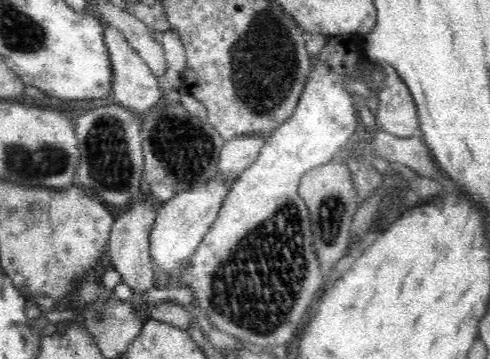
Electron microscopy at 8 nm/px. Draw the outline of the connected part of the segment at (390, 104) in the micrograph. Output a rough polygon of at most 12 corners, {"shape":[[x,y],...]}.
{"shape":[[381,62],[378,129],[414,137],[420,123],[413,96],[393,66]]}

